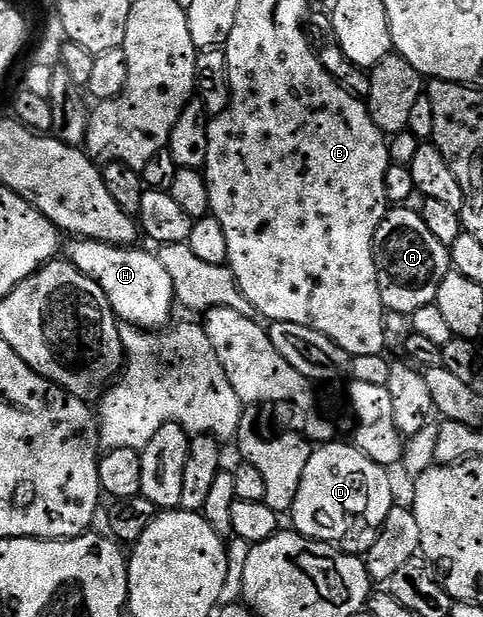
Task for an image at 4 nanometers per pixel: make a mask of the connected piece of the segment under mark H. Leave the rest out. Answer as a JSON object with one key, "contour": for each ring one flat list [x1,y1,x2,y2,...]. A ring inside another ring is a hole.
{"contour":[[79,238,73,239,71,241,72,245,69,246,68,252,66,248,67,259,72,261,72,265,82,274,86,274,91,278,94,283,101,288,106,294,106,298,110,302,112,307,112,313,116,315,117,321,123,322,125,324,132,324,136,328,143,328,145,330,164,330,169,327,170,321,168,319,172,316,172,306,177,303,175,296,174,283,170,280,170,275,166,272,166,267,162,266,159,255,153,254,152,256,148,252,139,252,139,247,136,246,117,246,115,244,103,244,97,240,82,240]]}

